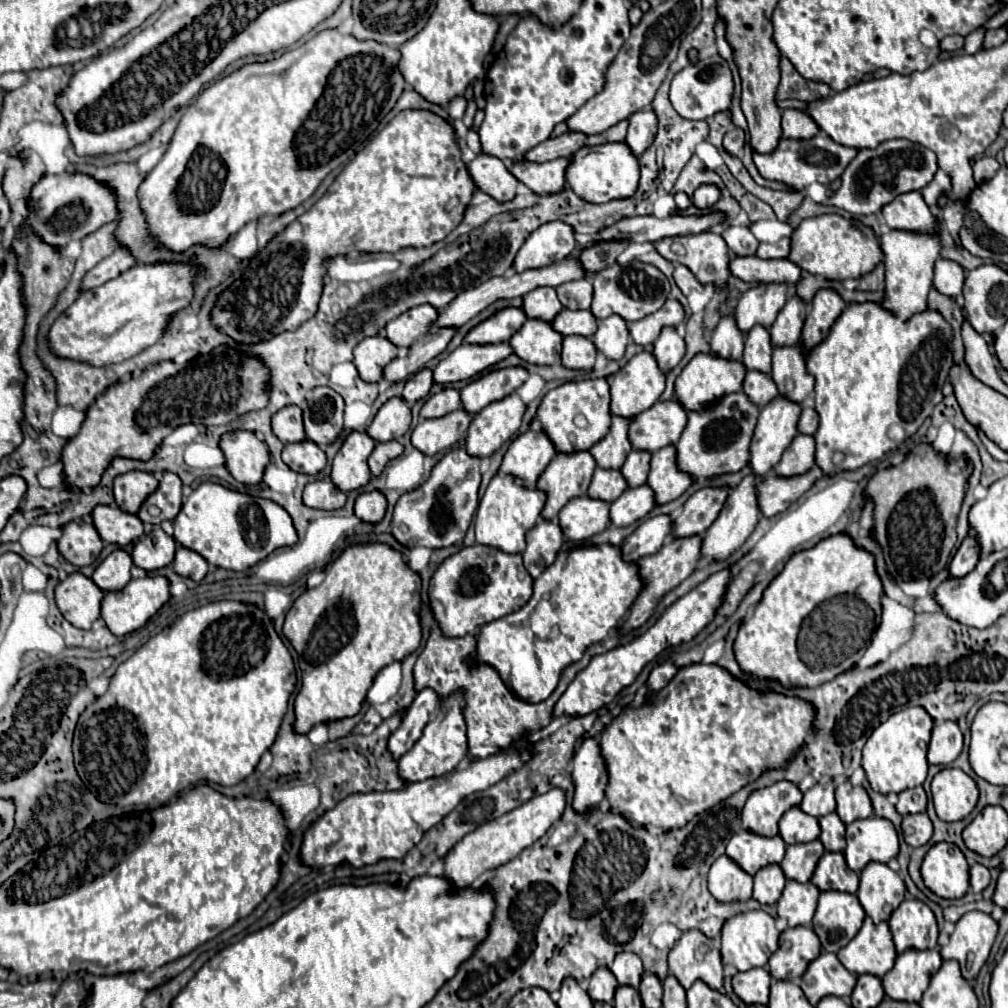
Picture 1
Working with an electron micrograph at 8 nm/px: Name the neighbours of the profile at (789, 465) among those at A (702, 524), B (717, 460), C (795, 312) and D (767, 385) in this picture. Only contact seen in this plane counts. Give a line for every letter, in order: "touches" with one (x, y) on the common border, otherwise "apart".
A: apart
B: apart
C: apart
D: apart

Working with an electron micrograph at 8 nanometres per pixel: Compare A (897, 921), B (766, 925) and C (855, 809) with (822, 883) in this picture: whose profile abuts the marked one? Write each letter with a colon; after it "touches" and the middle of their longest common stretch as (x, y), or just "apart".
A: apart
B: apart
C: apart

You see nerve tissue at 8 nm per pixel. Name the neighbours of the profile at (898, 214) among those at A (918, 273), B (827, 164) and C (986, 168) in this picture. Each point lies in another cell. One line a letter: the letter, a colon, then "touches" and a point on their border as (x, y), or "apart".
A: touches (915, 232)
B: apart
C: apart

